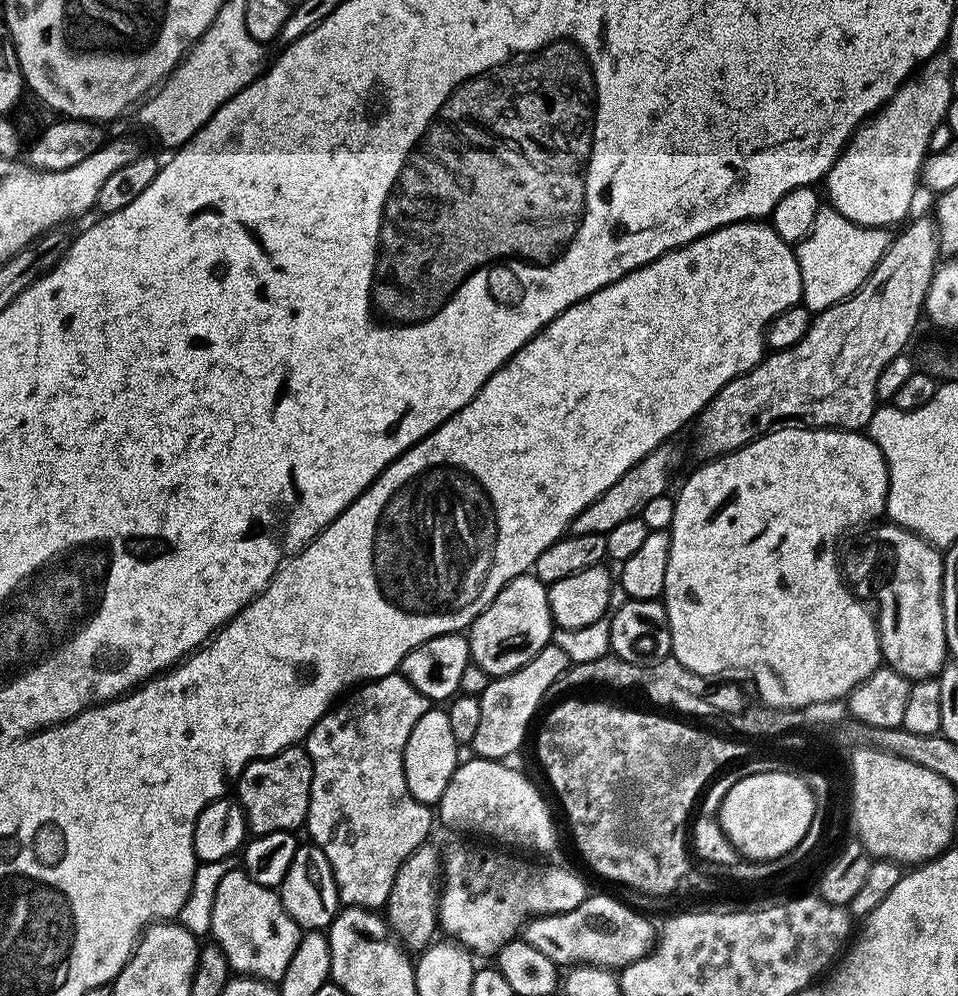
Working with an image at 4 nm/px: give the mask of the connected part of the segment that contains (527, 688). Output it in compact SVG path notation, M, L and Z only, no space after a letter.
M551 644L522 670L493 679L492 685L479 697L482 720L479 723L477 737L470 745L471 751L476 751L473 753L482 760L511 761L511 756L523 746L532 719L539 714L540 707L546 704L550 686L561 680L569 667L570 661L566 654L560 647Z

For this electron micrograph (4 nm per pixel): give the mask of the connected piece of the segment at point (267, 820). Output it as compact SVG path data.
M293 745L266 760L256 760L236 784L238 802L247 814L249 829L256 836L296 832L307 823L313 786L313 762L301 745Z

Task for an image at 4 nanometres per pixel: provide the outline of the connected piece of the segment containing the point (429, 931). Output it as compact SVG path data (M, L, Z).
M432 844L419 848L409 858L395 878L394 888L384 909L393 932L401 939L405 949L412 954L422 954L431 947L439 933L439 897L442 884L442 856Z

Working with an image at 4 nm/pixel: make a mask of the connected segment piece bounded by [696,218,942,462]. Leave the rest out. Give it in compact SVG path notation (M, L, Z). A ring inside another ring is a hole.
M935 219L915 220L903 229L905 232L900 237L896 236L891 241L871 278L852 297L826 309L813 319L810 334L806 334L798 346L772 352L754 370L734 378L734 382L730 382L708 403L708 407L698 417L700 437L696 440L696 448L705 456L705 461L719 460L730 452L737 452L739 448L768 435L777 426L793 424L813 430L859 433L869 427L878 409L876 399L880 396L880 379L884 371L907 350L920 320L922 324L924 304L928 300L932 279L936 277L942 256L940 232L936 228Z

